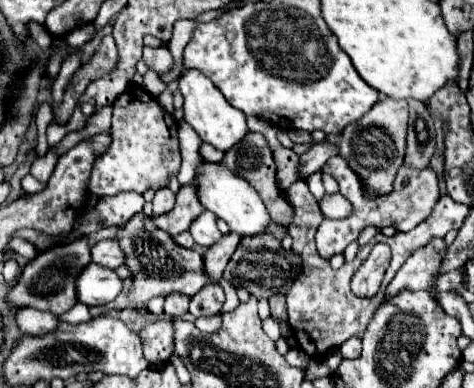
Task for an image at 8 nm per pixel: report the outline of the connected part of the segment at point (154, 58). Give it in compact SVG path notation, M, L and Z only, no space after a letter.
M144 46L144 54L142 54L142 60L146 62L146 66L158 74L162 72L168 72L174 64L172 60L172 54L168 48L148 48Z

